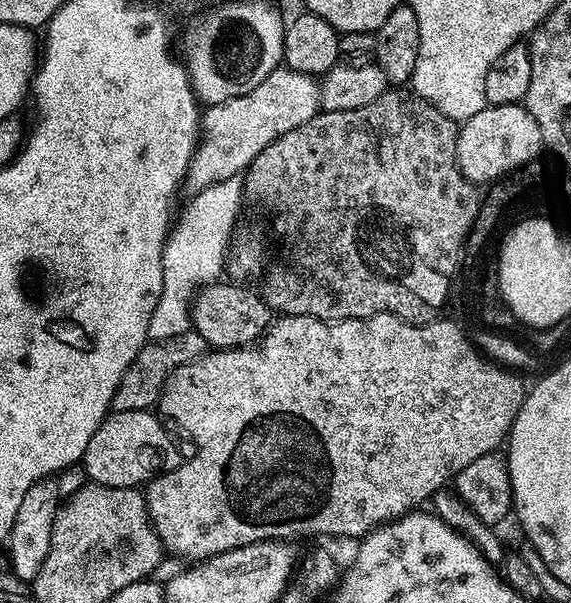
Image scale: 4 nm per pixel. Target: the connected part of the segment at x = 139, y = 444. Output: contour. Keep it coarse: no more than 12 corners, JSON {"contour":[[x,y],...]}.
{"contour":[[153,410],[114,411],[80,466],[141,488],[180,456]]}

